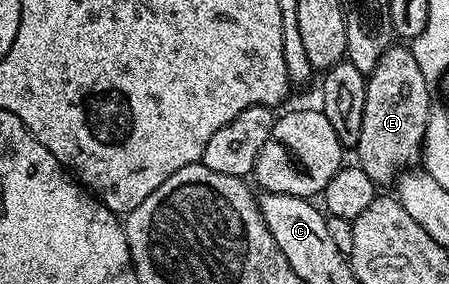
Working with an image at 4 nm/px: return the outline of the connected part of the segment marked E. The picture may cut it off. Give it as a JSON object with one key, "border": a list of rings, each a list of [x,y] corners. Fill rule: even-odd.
{"border":[[[401,42],[388,48],[372,72],[368,73],[363,102],[363,126],[359,130],[355,152],[356,163],[373,184],[392,185],[402,172],[416,169],[422,163],[425,131],[431,111],[429,88],[431,81],[423,78],[423,70],[419,70],[419,62],[415,62],[412,47]]]}

